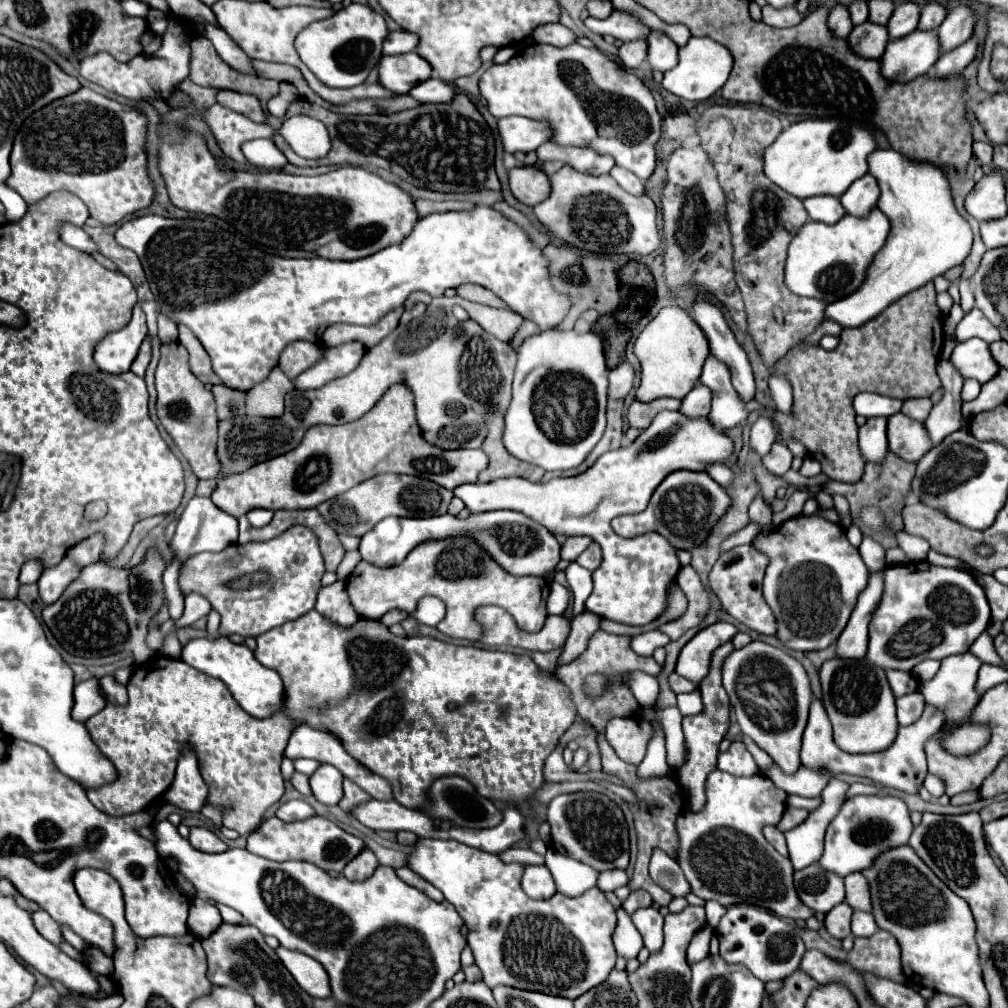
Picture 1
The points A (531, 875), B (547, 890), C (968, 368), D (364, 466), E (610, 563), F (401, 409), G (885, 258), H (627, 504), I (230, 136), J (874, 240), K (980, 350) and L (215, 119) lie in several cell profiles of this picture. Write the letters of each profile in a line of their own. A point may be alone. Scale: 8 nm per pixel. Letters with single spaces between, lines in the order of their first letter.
A B
C K
D F
E H
G
I L
J

